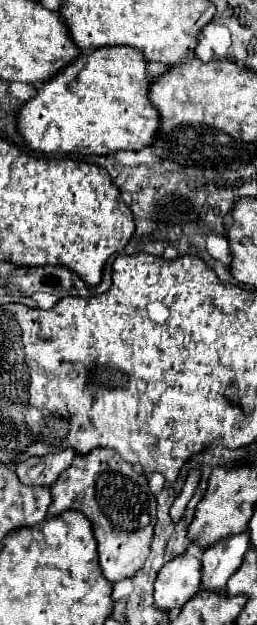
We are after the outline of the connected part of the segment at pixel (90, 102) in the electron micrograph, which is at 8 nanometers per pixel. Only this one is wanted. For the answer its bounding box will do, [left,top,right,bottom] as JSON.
[19,47,159,155]

